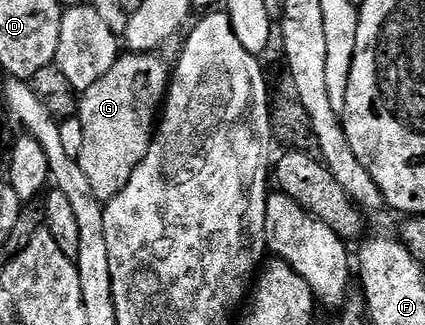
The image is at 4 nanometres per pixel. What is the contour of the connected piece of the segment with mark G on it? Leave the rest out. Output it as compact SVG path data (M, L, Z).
M156 52L121 53L98 84L90 84L90 88L79 95L82 152L78 161L94 196L102 203L108 203L130 184L134 168L142 164L148 145L152 143L158 111L170 85L169 63L167 66L160 57Z

